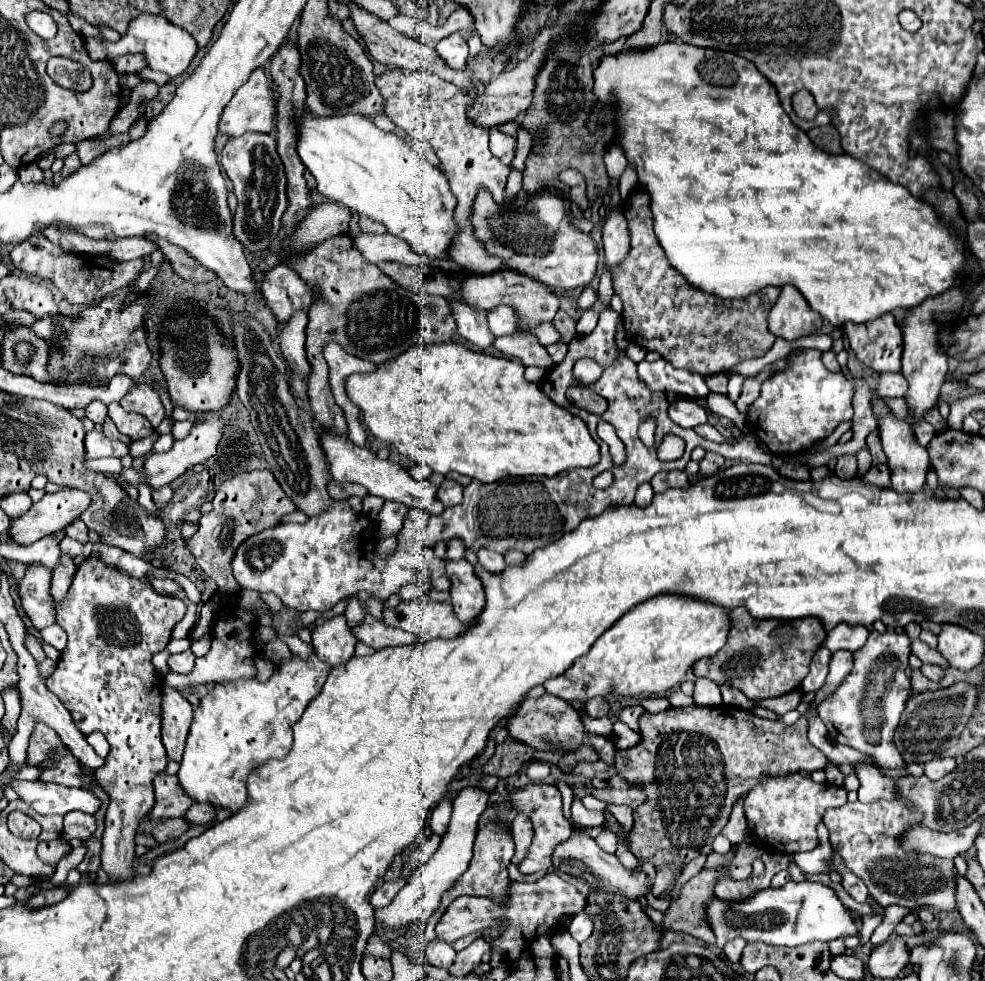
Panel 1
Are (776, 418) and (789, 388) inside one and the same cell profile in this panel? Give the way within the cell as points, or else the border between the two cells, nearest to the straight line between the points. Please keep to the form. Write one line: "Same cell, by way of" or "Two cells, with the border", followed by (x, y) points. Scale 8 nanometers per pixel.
Same cell, by way of (785, 403)

